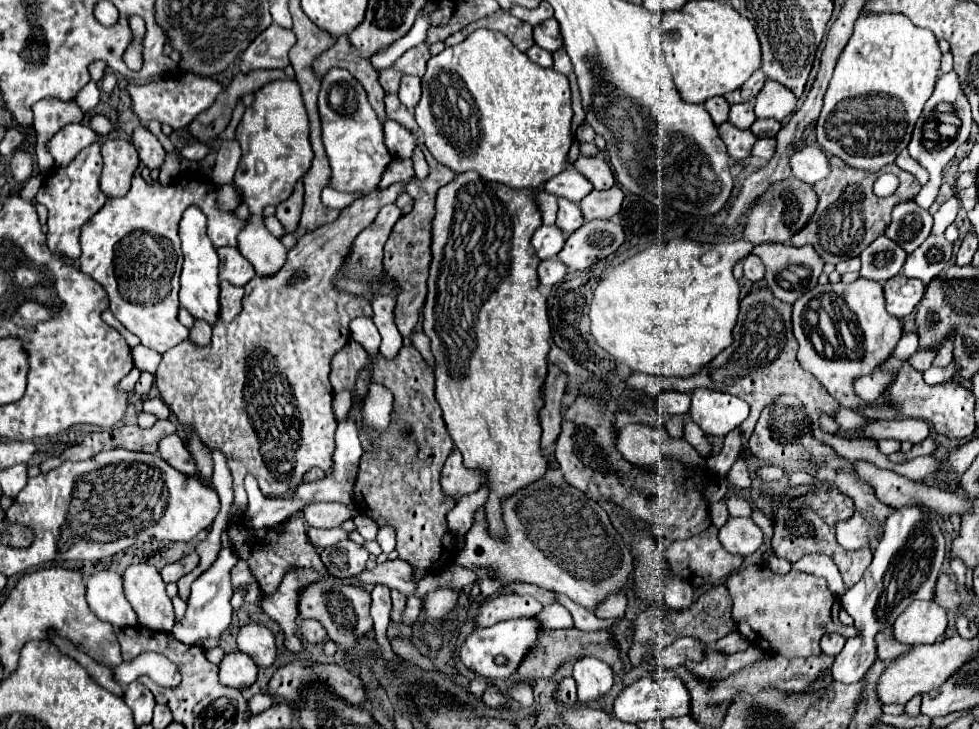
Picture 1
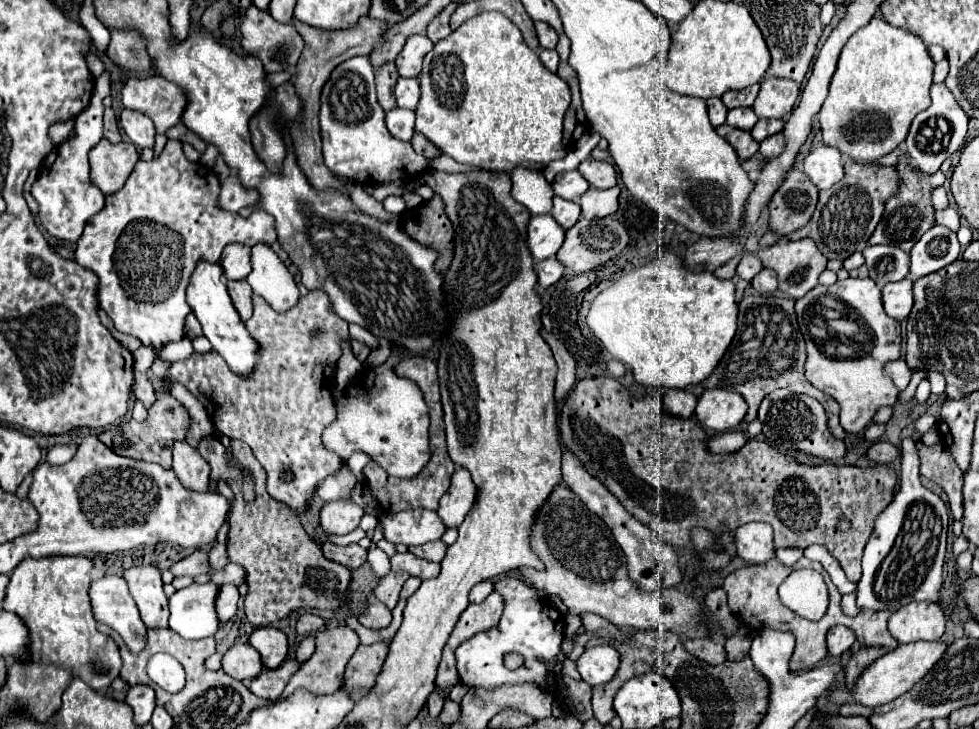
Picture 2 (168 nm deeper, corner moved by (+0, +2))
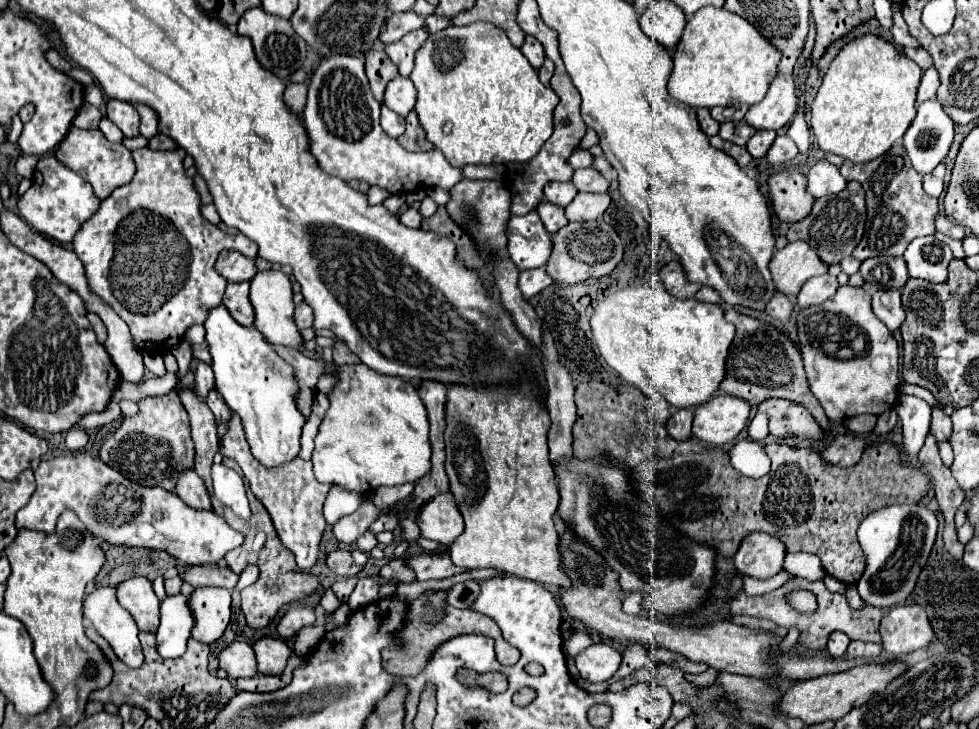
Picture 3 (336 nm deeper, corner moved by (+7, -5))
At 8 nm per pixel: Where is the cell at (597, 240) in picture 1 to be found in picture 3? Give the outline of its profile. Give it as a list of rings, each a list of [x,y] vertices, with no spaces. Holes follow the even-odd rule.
[[[604,220],[594,222],[568,222],[552,238],[552,256],[546,262],[546,272],[552,280],[564,284],[578,284],[590,278],[610,274],[624,258],[624,244],[616,230]]]

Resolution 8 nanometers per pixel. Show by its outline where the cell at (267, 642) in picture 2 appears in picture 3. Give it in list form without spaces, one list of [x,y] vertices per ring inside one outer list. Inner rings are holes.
[[[260,638],[254,644],[258,670],[262,674],[280,674],[286,668],[288,658],[294,654],[282,638]]]

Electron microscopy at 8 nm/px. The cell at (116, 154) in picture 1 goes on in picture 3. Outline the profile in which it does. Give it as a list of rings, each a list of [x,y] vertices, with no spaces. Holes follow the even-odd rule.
[[[70,128],[66,138],[56,150],[56,158],[66,164],[70,170],[80,174],[84,180],[88,180],[94,188],[94,194],[104,200],[106,196],[112,194],[114,188],[128,184],[134,178],[136,164],[132,160],[132,154],[124,144],[120,142],[110,142],[100,130],[80,130],[80,128]]]

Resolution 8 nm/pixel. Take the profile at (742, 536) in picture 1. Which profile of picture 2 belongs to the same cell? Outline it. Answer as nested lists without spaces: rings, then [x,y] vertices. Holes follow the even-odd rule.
[[[745,523],[735,529],[737,555],[747,563],[765,563],[773,559],[773,529],[767,523]]]

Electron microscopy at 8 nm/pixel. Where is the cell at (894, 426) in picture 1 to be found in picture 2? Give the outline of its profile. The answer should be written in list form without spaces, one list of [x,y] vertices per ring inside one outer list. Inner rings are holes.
[[[929,413],[921,415],[921,417],[915,421],[915,431],[917,431],[919,435],[923,435],[923,433],[927,433],[927,431],[937,431],[937,419],[935,419],[933,415],[929,415]]]

